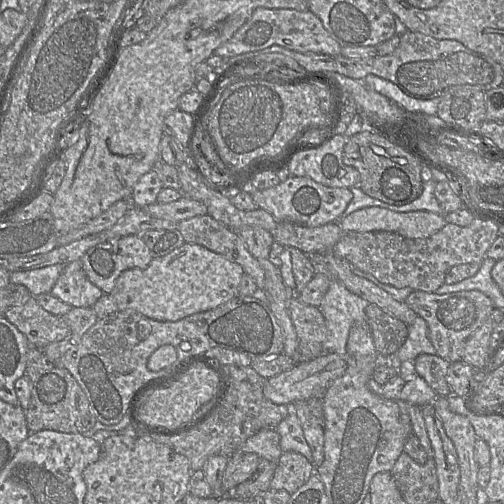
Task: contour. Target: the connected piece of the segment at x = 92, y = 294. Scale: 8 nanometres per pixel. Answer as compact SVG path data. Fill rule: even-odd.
M80 260L66 264L51 295L72 307L93 307L104 292L87 277Z

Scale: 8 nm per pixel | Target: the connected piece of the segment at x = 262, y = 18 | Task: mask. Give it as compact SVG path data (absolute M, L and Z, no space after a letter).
M256 8L246 23L214 54L234 57L245 53L258 55L285 48L300 53L341 55L341 45L325 30L321 20L311 11L293 9Z

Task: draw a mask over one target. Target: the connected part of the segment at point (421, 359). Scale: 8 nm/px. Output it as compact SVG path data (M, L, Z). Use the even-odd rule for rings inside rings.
M421 354L413 361L414 372L422 377L438 396L452 395L446 382L450 363L437 355Z

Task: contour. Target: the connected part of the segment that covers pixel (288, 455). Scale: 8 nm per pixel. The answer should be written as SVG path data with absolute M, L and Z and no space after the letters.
M294 451L283 452L277 461L269 489L285 490L292 494L303 486L314 472L314 465L302 454Z

